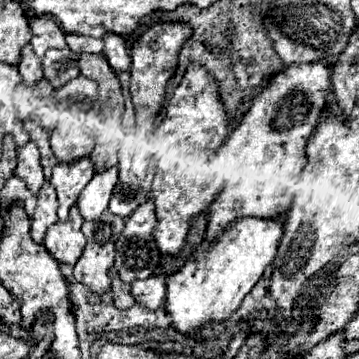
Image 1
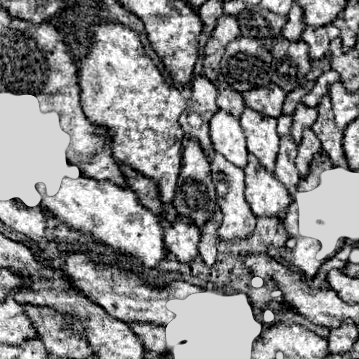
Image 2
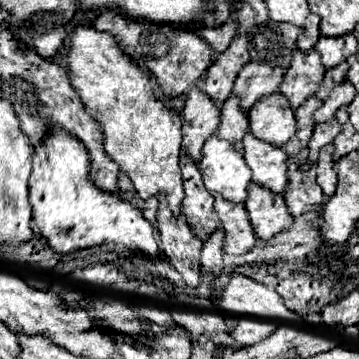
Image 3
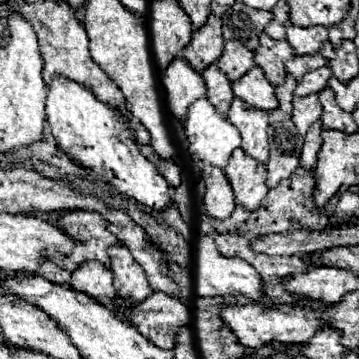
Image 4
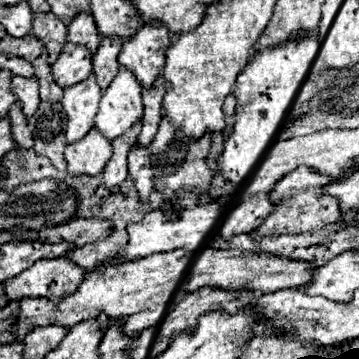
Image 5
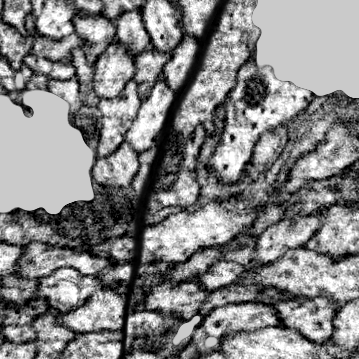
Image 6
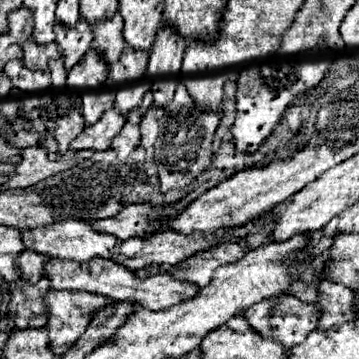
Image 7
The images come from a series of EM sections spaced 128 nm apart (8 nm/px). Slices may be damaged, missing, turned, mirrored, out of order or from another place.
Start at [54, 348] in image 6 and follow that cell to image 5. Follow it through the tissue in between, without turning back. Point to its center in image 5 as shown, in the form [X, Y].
[42, 340]

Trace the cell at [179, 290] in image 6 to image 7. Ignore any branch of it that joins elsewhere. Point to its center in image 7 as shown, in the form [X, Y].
[157, 293]

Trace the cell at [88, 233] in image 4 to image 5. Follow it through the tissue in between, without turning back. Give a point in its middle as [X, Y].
[305, 207]

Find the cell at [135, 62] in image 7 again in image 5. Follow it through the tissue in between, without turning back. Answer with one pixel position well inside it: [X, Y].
[106, 65]

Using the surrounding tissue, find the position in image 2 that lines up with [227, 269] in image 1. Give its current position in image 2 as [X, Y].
[109, 228]

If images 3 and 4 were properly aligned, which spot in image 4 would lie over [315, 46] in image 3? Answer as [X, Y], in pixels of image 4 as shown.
[291, 38]

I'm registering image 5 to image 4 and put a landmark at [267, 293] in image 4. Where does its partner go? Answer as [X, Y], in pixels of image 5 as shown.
[79, 283]

